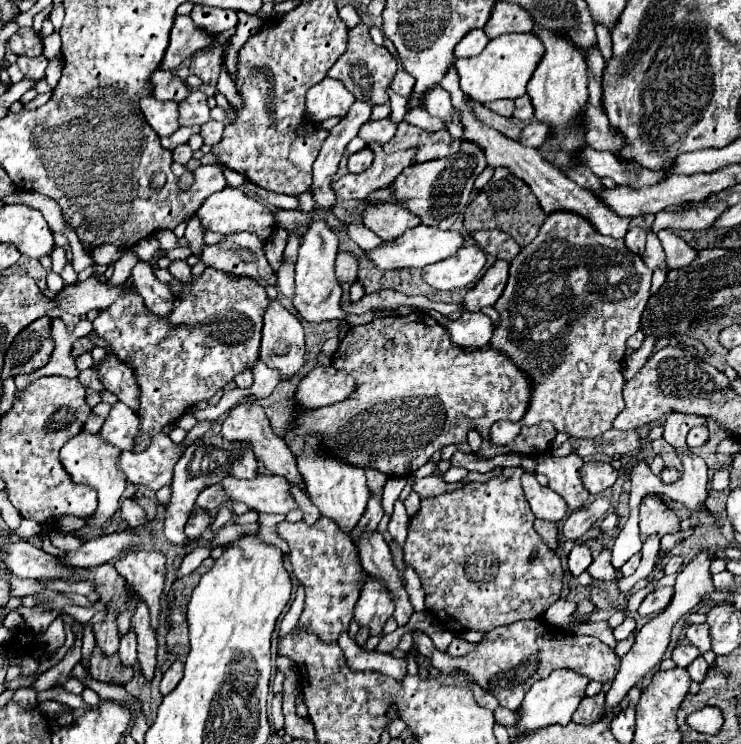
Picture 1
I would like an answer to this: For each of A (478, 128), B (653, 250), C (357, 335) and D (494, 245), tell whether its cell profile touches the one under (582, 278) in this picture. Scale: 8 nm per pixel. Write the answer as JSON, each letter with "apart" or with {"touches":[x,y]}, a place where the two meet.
{"A":{"touches":[589,223]},"B":{"touches":[646,264]},"C":{"touches":[520,370]},"D":{"touches":[516,255]}}

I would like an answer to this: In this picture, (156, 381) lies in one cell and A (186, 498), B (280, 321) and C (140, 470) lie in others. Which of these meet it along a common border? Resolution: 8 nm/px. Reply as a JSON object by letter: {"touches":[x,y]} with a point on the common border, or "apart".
{"A":"apart","B":{"touches":[261,328]},"C":{"touches":[149,444]}}

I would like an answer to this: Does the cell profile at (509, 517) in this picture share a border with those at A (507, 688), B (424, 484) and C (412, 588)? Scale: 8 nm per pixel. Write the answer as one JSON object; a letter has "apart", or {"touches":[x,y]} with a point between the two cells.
{"A":{"touches":[512,623]},"B":{"touches":[443,492]},"C":{"touches":[420,583]}}

